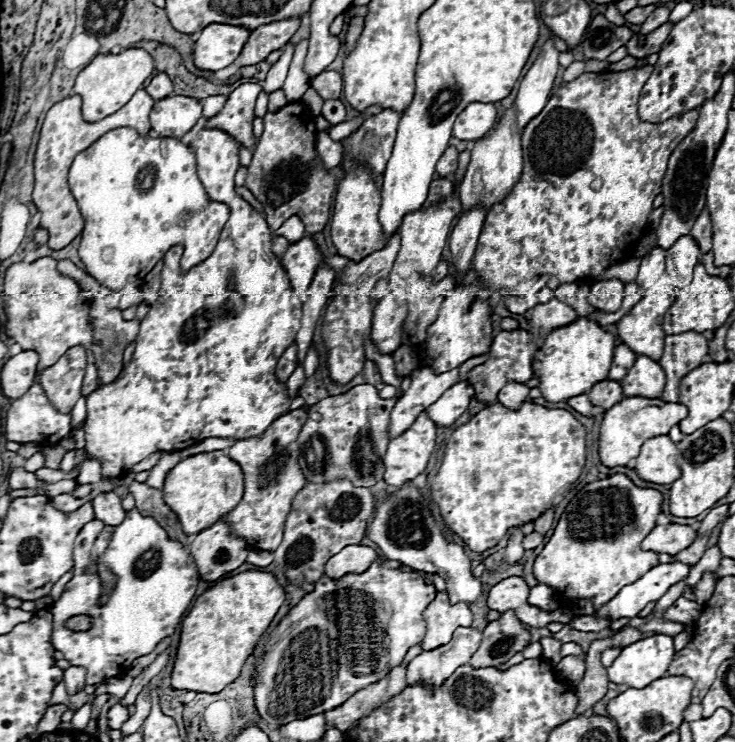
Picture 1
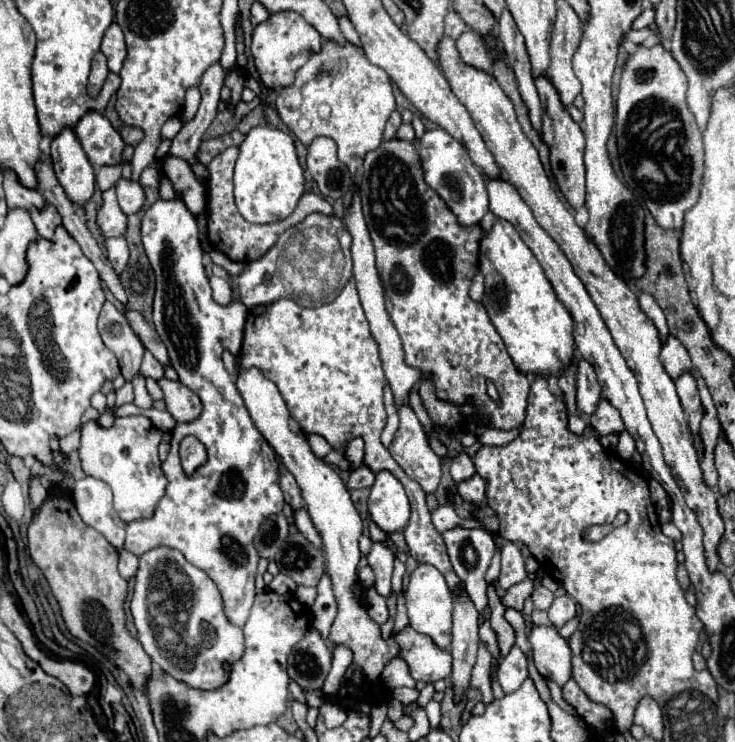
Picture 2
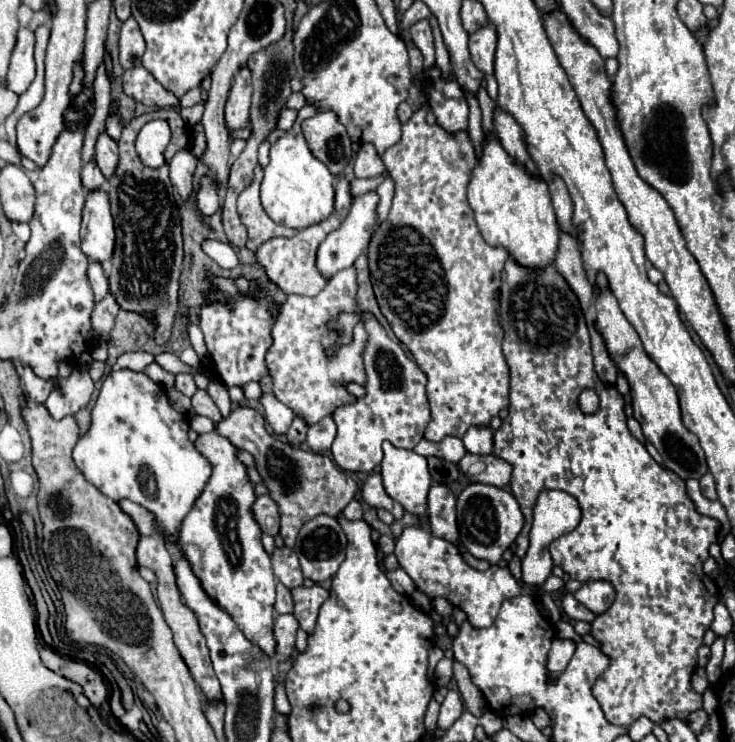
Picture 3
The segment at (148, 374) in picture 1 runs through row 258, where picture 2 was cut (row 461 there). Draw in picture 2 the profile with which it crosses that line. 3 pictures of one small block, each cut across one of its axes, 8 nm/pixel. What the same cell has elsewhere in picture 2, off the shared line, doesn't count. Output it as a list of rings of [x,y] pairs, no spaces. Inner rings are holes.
[[[176,198],[172,202],[158,200],[156,204],[152,204],[144,212],[142,244],[144,244],[146,256],[154,268],[154,274],[156,274],[154,326],[156,326],[160,340],[168,348],[168,356],[170,356],[172,368],[178,374],[178,380],[202,400],[202,414],[198,418],[194,418],[192,422],[176,424],[176,428],[172,430],[170,454],[162,462],[164,476],[168,478],[166,492],[160,498],[160,502],[150,518],[128,522],[124,548],[136,556],[142,556],[144,552],[158,548],[158,546],[180,550],[190,564],[204,570],[216,582],[216,586],[224,598],[226,618],[234,626],[242,628],[250,616],[250,608],[252,608],[252,602],[256,596],[254,580],[256,580],[256,566],[258,566],[260,556],[258,556],[252,540],[258,534],[262,522],[270,514],[282,512],[284,496],[280,490],[280,472],[278,472],[276,452],[272,450],[272,446],[264,440],[264,436],[252,424],[250,414],[244,406],[244,400],[222,364],[224,348],[240,348],[240,344],[242,344],[246,308],[240,302],[232,302],[230,306],[220,306],[212,300],[212,288],[210,288],[208,276],[204,272],[202,248],[200,248],[198,236],[200,234],[198,234],[196,216],[188,212],[188,208],[184,206],[184,202],[180,198]],[[186,436],[196,436],[208,452],[206,464],[198,466],[190,476],[184,474],[184,470],[180,466],[180,458],[178,458],[178,444]]]

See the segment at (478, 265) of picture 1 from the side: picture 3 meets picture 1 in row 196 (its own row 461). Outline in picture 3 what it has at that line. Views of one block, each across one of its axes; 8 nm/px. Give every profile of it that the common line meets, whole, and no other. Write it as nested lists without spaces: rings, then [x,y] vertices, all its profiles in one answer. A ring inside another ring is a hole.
[[[512,258],[506,260],[506,266],[502,270],[502,286],[500,286],[500,320],[504,320],[504,356],[508,360],[510,366],[510,406],[508,406],[508,418],[502,422],[502,426],[494,432],[494,454],[500,456],[502,460],[506,460],[508,464],[512,464],[512,478],[510,478],[510,490],[516,496],[518,504],[522,506],[522,514],[526,518],[524,528],[520,532],[520,536],[516,538],[516,550],[518,556],[524,556],[528,550],[528,532],[530,532],[530,520],[532,520],[532,508],[536,504],[536,498],[542,490],[568,490],[570,496],[574,496],[580,504],[582,510],[582,520],[580,524],[574,528],[574,532],[568,532],[560,538],[556,538],[550,544],[550,554],[556,566],[560,566],[572,580],[610,580],[616,588],[616,606],[608,608],[606,612],[598,614],[592,620],[592,630],[590,636],[600,644],[600,650],[608,656],[610,666],[604,674],[600,674],[596,678],[596,684],[592,686],[592,694],[596,696],[596,700],[602,706],[602,712],[606,716],[606,720],[610,724],[616,726],[630,726],[634,720],[638,720],[640,716],[650,718],[654,724],[662,722],[662,720],[670,720],[670,718],[678,718],[678,720],[688,720],[688,716],[696,710],[702,708],[702,694],[696,694],[690,686],[690,676],[696,670],[698,664],[698,648],[704,644],[704,632],[710,628],[712,624],[712,608],[716,606],[718,598],[712,596],[712,592],[706,588],[706,580],[704,580],[704,572],[702,572],[702,564],[708,558],[708,546],[712,542],[716,542],[716,534],[718,534],[718,520],[702,516],[696,512],[692,500],[686,494],[686,486],[684,480],[680,476],[676,476],[674,472],[668,472],[664,468],[660,468],[652,456],[648,454],[648,450],[628,432],[626,426],[626,416],[624,416],[624,400],[622,396],[616,392],[614,386],[608,384],[600,384],[596,372],[594,372],[594,364],[592,364],[592,352],[590,352],[590,336],[588,336],[588,328],[584,322],[584,314],[580,310],[578,298],[576,294],[568,288],[566,280],[554,270],[554,266],[548,266],[544,270],[530,270],[524,268],[520,264],[516,264]],[[584,388],[592,388],[596,390],[596,394],[600,396],[600,410],[596,414],[582,414],[578,408],[578,396]]]

